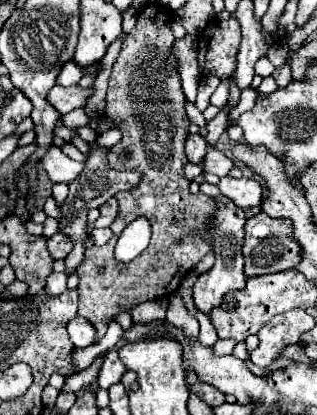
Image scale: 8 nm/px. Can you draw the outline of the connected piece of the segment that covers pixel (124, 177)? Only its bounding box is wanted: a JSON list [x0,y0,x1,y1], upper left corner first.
[58,148,140,276]

